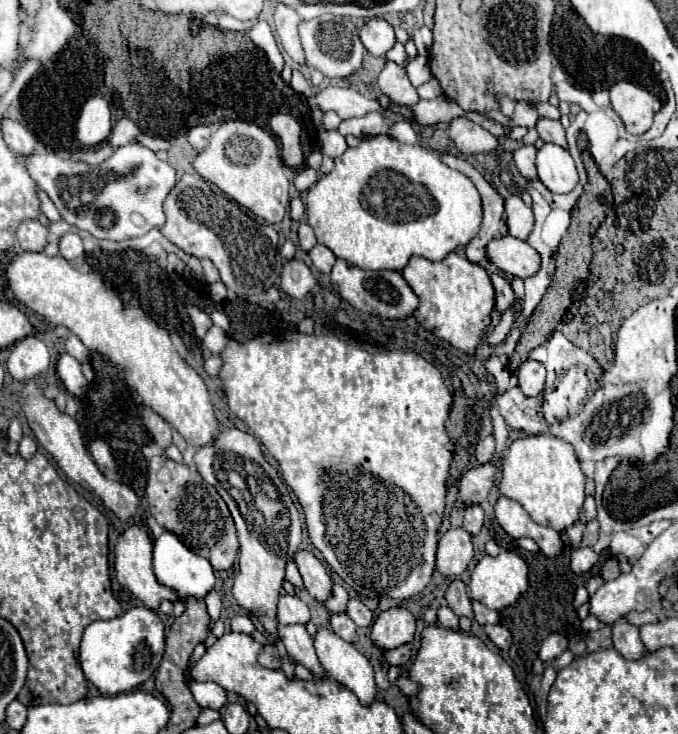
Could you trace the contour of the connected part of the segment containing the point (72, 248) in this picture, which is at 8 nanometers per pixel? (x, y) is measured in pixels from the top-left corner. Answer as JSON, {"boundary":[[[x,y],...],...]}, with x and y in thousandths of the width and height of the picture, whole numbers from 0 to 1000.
{"boundary":[[[97,316],[91,319],[88,324],[88,346],[97,351],[97,354],[109,354],[115,349],[124,346],[124,338],[121,338],[121,327],[112,316]]]}

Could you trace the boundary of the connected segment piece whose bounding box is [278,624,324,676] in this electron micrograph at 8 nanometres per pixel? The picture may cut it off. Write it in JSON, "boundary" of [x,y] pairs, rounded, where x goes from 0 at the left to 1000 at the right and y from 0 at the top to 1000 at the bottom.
{"boundary":[[[410,850],[410,869],[419,877],[422,888],[451,910],[457,910],[460,918],[475,921],[478,910],[472,907],[466,888],[463,888],[463,875],[451,861],[448,850],[431,850],[431,853],[413,853]]]}

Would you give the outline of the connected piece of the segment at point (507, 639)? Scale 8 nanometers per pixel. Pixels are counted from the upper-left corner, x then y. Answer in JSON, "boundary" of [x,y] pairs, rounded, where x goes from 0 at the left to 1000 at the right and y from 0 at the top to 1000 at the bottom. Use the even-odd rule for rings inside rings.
{"boundary":[[[717,850],[717,853],[714,853],[714,861],[717,861],[717,866],[729,875],[729,880],[732,880],[735,886],[749,888],[749,883],[752,883],[752,877],[755,877],[755,866],[752,866],[752,861],[749,861],[740,850],[729,850],[729,853]]]}

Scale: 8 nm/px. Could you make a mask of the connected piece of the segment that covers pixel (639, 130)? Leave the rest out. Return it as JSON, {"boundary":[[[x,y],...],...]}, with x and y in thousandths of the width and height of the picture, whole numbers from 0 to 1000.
{"boundary":[[[923,109],[909,112],[898,121],[903,147],[917,161],[923,177],[935,185],[956,180],[962,172],[962,161],[973,144],[971,134],[947,117],[938,117]]]}

